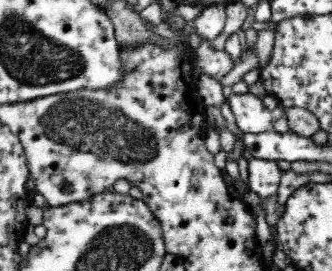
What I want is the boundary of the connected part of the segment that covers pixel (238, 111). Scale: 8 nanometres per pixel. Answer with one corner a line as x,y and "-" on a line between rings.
234,92
226,101
228,106
230,106
234,118
236,118
238,128
244,134
258,134
272,131
275,113
264,106
261,97
251,92
241,94

